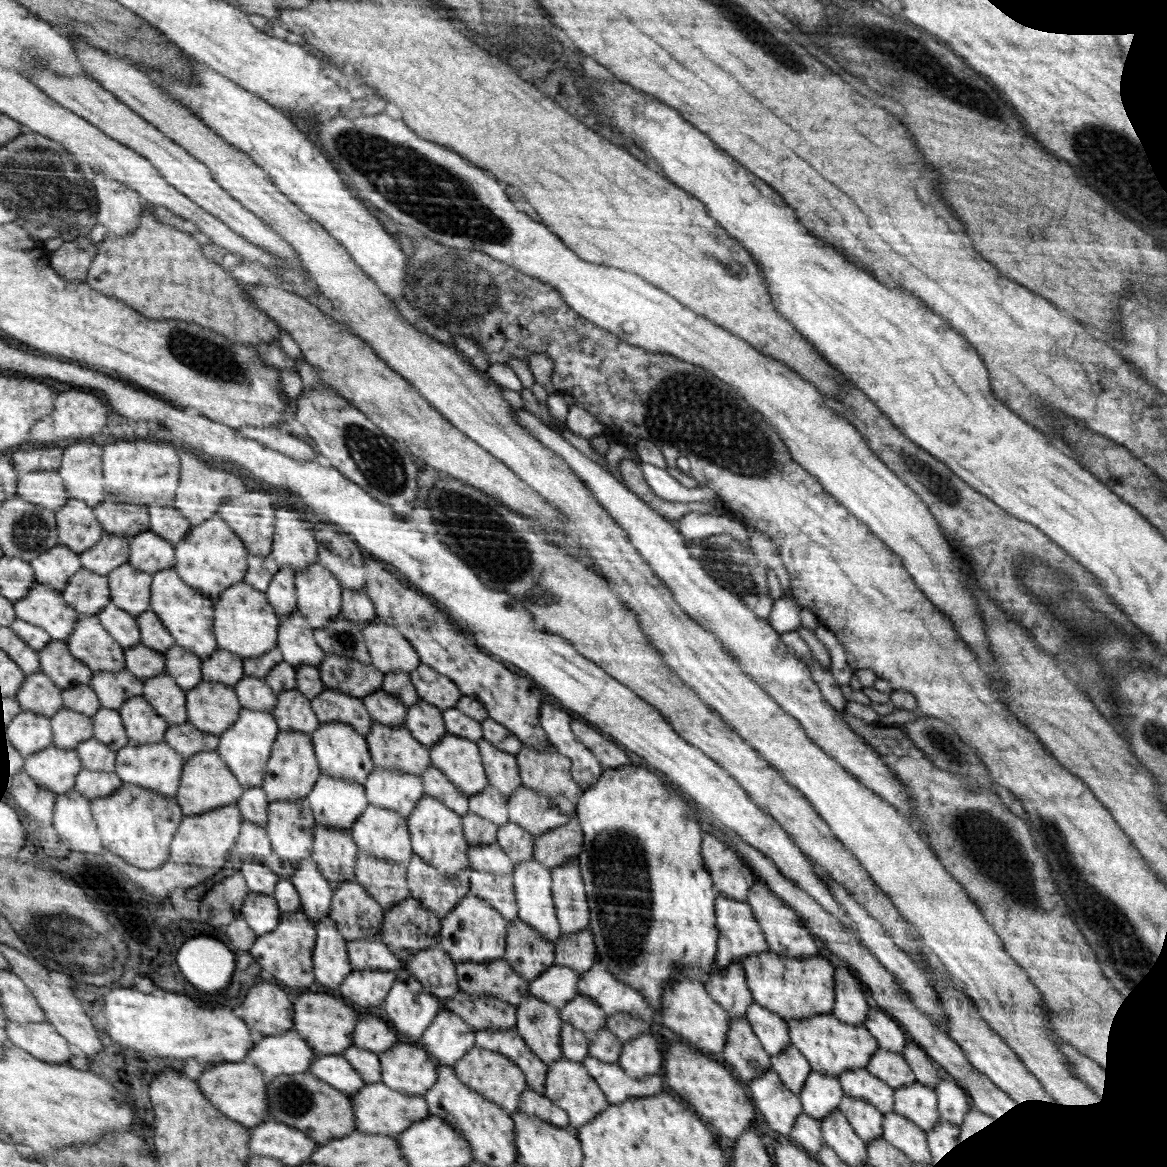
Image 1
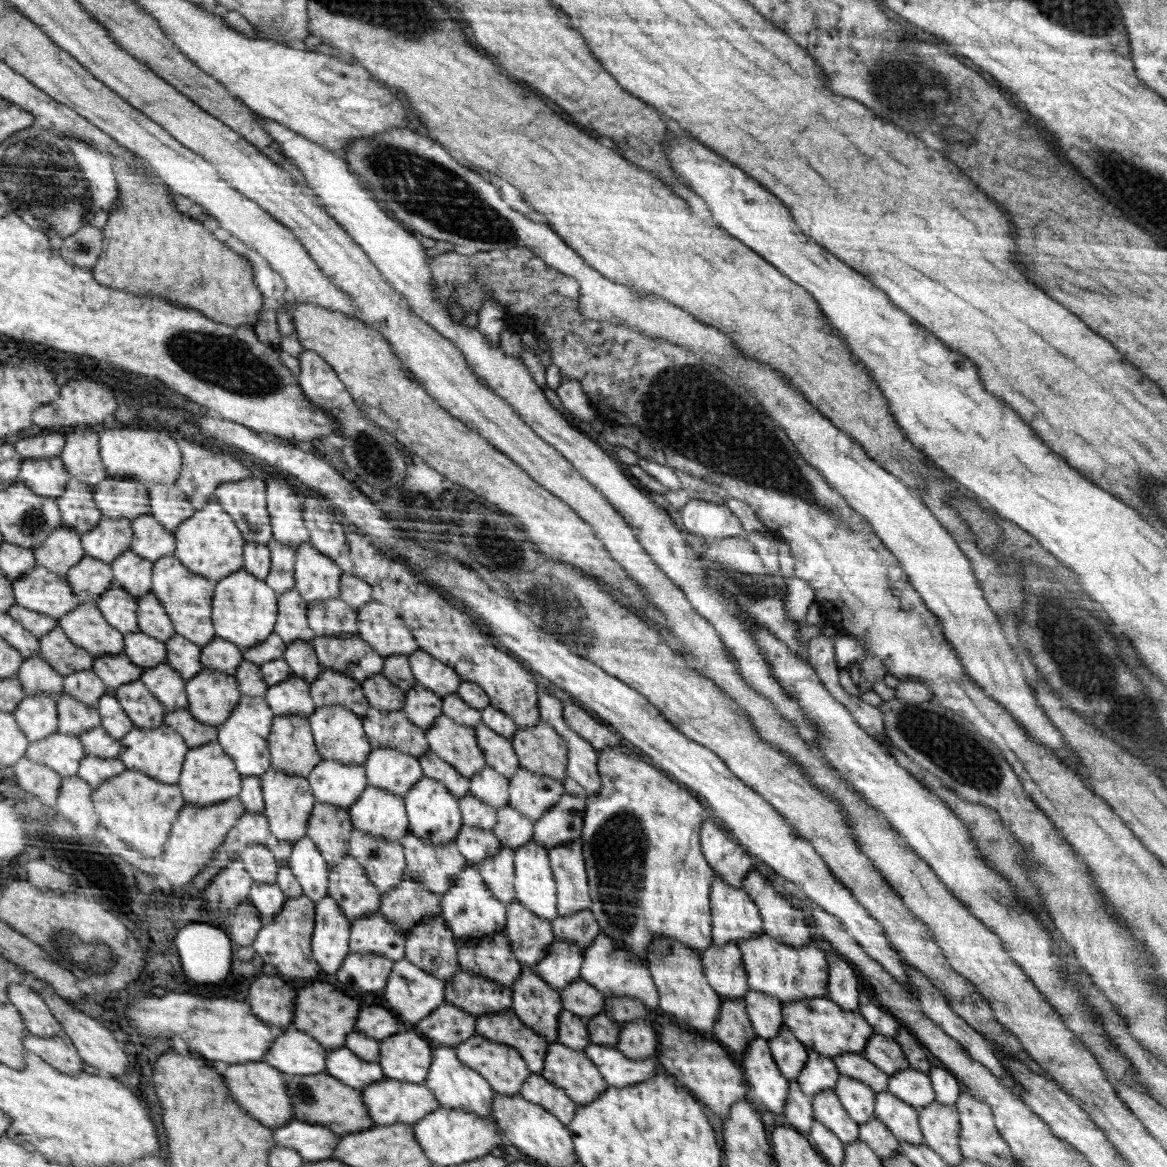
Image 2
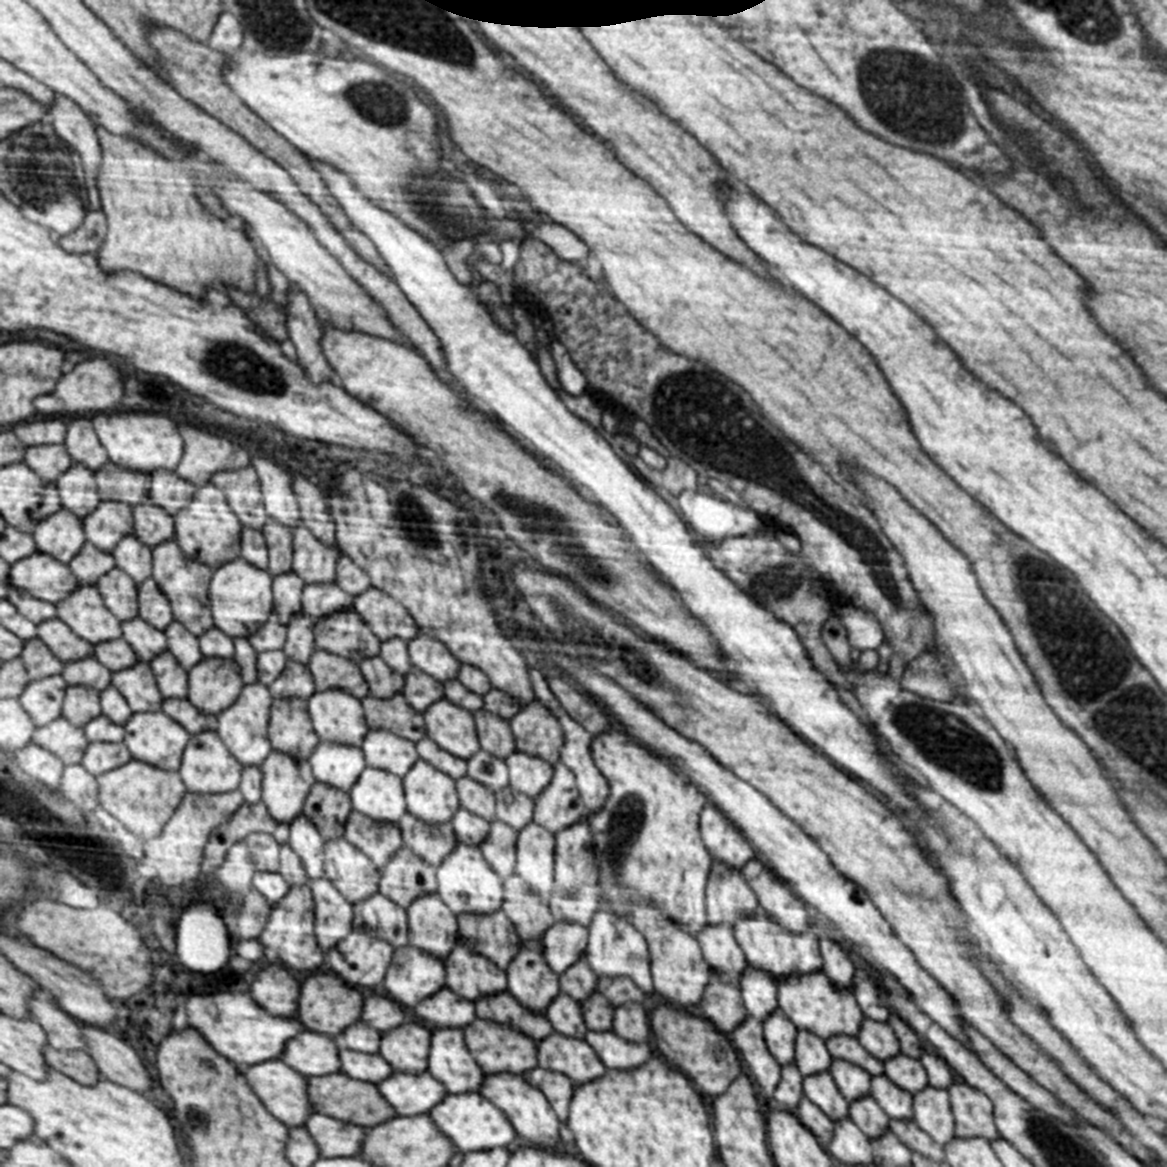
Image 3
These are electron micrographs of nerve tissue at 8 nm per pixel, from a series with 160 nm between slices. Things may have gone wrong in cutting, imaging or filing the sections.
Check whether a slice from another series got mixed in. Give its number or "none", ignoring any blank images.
none

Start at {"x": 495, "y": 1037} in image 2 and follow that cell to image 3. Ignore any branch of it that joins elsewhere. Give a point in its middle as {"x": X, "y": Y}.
{"x": 506, "y": 1009}

